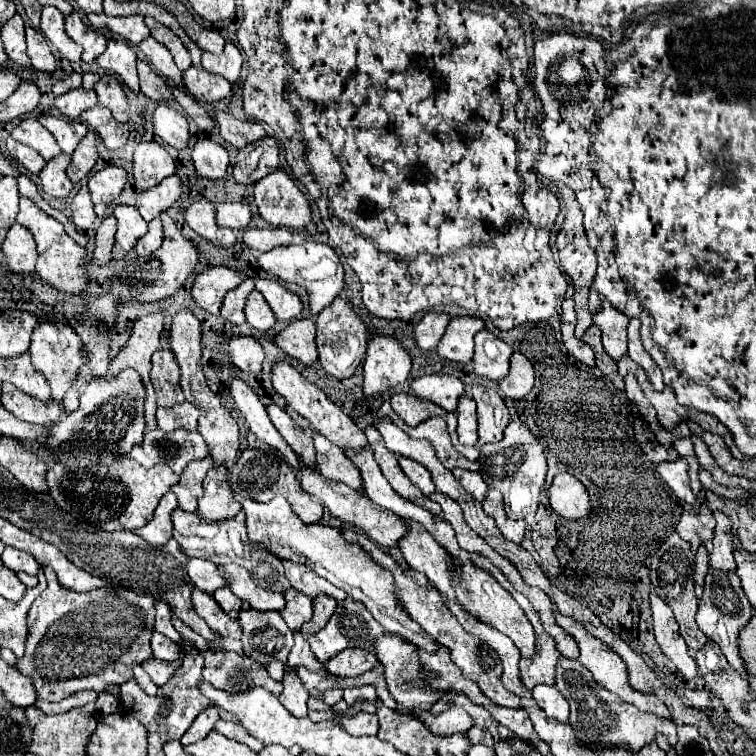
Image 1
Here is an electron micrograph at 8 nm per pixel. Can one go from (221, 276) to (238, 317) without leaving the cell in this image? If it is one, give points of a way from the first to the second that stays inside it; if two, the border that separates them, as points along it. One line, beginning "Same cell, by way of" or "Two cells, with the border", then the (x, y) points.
Two cells, with the border (220, 315), (225, 296), (251, 276)

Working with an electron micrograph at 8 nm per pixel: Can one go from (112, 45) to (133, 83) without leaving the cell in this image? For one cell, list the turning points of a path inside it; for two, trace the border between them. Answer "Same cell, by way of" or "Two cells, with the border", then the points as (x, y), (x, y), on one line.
Same cell, by way of (120, 67)

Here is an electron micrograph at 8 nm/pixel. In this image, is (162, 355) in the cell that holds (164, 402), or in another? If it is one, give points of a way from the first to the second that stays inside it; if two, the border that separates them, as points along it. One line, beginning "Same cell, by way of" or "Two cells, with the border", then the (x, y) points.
Same cell, by way of (161, 378)

